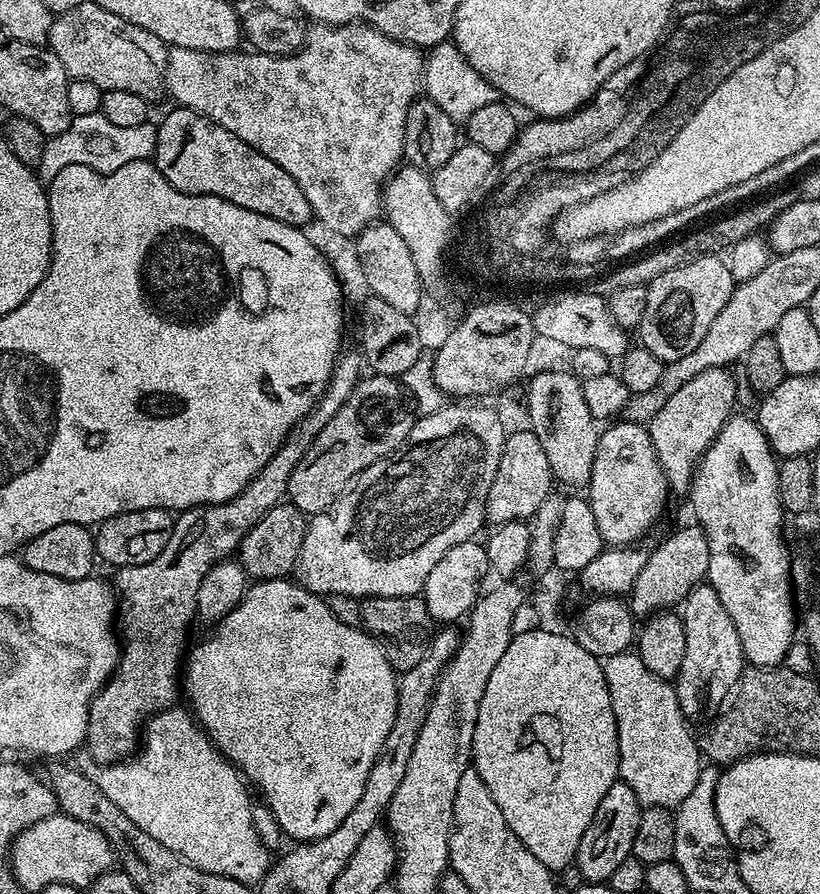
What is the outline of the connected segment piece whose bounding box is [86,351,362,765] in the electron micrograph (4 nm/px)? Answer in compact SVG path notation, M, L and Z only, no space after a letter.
M345 351L341 355L318 403L293 426L288 439L272 455L270 462L266 462L261 472L253 476L238 495L221 504L202 504L199 508L181 511L175 517L176 530L158 558L121 568L115 573L118 632L123 644L115 672L92 699L88 711L86 748L92 751L97 765L119 764L127 760L141 743L142 729L148 723L148 717L177 703L176 695L182 692L182 665L189 647L188 627L197 619L198 586L202 586L202 578L206 578L213 564L229 559L239 549L242 538L258 526L260 519L275 504L287 497L290 474L294 474L316 435L330 418L334 418L334 414L338 414L354 386L362 379L360 364L362 368L359 351Z

